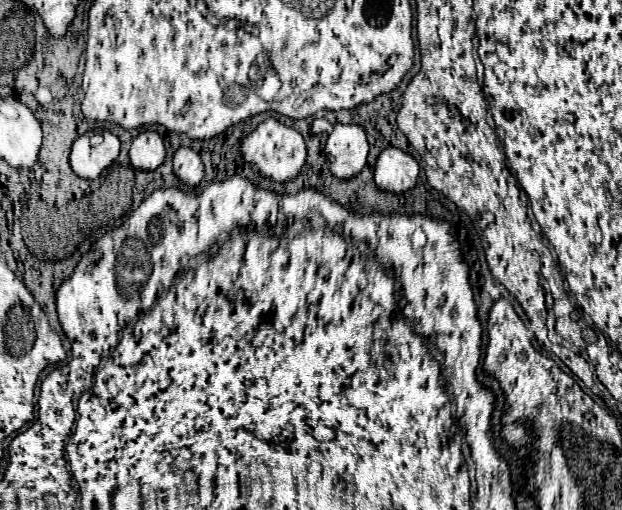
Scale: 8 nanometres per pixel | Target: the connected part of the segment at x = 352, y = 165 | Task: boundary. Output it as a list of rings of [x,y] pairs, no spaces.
[[[335,124],[325,144],[325,156],[331,172],[337,178],[347,180],[357,176],[367,164],[367,154],[369,154],[369,142],[361,126]]]

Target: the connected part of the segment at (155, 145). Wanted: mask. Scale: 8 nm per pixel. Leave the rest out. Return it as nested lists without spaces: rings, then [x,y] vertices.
[[[141,132],[129,150],[131,164],[139,170],[155,170],[165,162],[165,144],[157,132]]]

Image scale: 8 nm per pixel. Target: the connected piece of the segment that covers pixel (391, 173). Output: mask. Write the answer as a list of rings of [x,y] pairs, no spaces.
[[[385,148],[375,164],[375,184],[381,190],[403,194],[417,186],[419,178],[419,162],[399,150],[399,148]]]

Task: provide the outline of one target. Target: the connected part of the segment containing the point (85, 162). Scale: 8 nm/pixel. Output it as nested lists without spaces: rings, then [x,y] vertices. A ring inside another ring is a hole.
[[[89,132],[79,136],[73,142],[71,156],[69,156],[73,172],[77,176],[89,178],[89,180],[97,178],[119,156],[119,150],[121,150],[119,138],[111,132],[103,132],[101,142],[97,142],[97,144],[91,142],[91,136],[93,134],[89,134]]]

